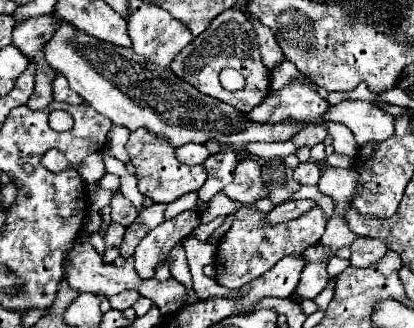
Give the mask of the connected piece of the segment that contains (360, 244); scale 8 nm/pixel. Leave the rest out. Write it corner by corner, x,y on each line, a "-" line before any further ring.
357,237
351,243
351,251
353,251
353,255
351,255
353,267
371,267
389,251
389,247
381,239

